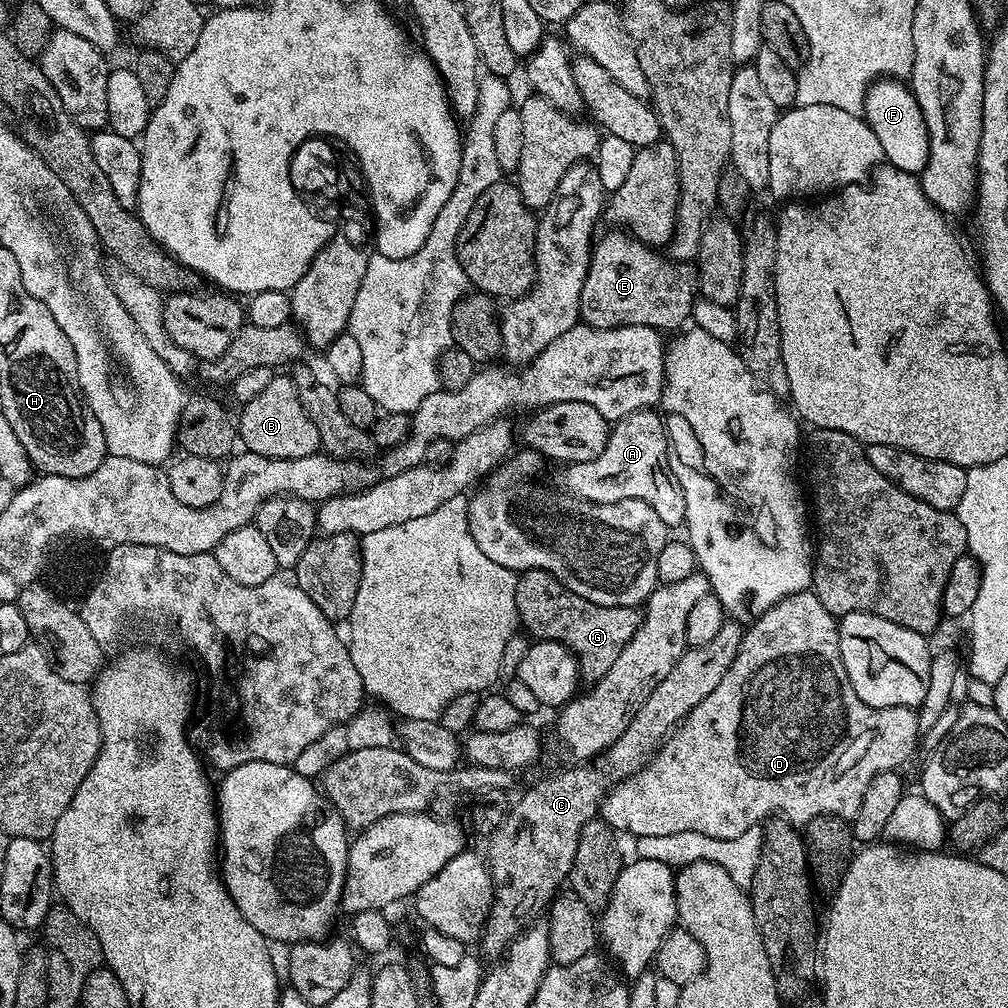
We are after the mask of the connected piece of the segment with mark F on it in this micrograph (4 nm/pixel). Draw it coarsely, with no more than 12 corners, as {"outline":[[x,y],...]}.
{"outline":[[877,80],[862,116],[884,160],[913,174],[928,131],[907,83]]}

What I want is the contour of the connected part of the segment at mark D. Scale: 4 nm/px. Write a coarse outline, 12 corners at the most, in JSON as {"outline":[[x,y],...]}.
{"outline":[[809,590],[620,781],[617,833],[852,821],[921,743]]}

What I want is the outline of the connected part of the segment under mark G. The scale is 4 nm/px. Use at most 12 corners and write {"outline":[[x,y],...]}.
{"outline":[[546,570],[516,577],[518,624],[569,648],[585,681],[638,630],[636,608],[598,606]]}

